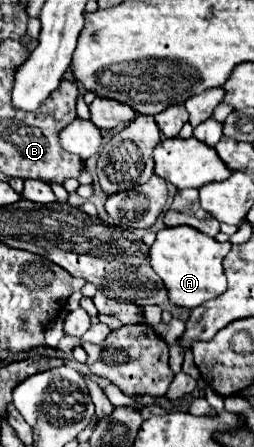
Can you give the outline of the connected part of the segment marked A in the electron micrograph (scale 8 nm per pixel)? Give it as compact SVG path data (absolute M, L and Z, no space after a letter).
M179 225L179 227L165 227L157 233L149 257L151 257L151 267L169 289L171 303L181 305L185 309L193 309L221 295L227 289L221 261L229 253L229 249L231 249L229 241L219 243L213 237L207 237L189 225Z

